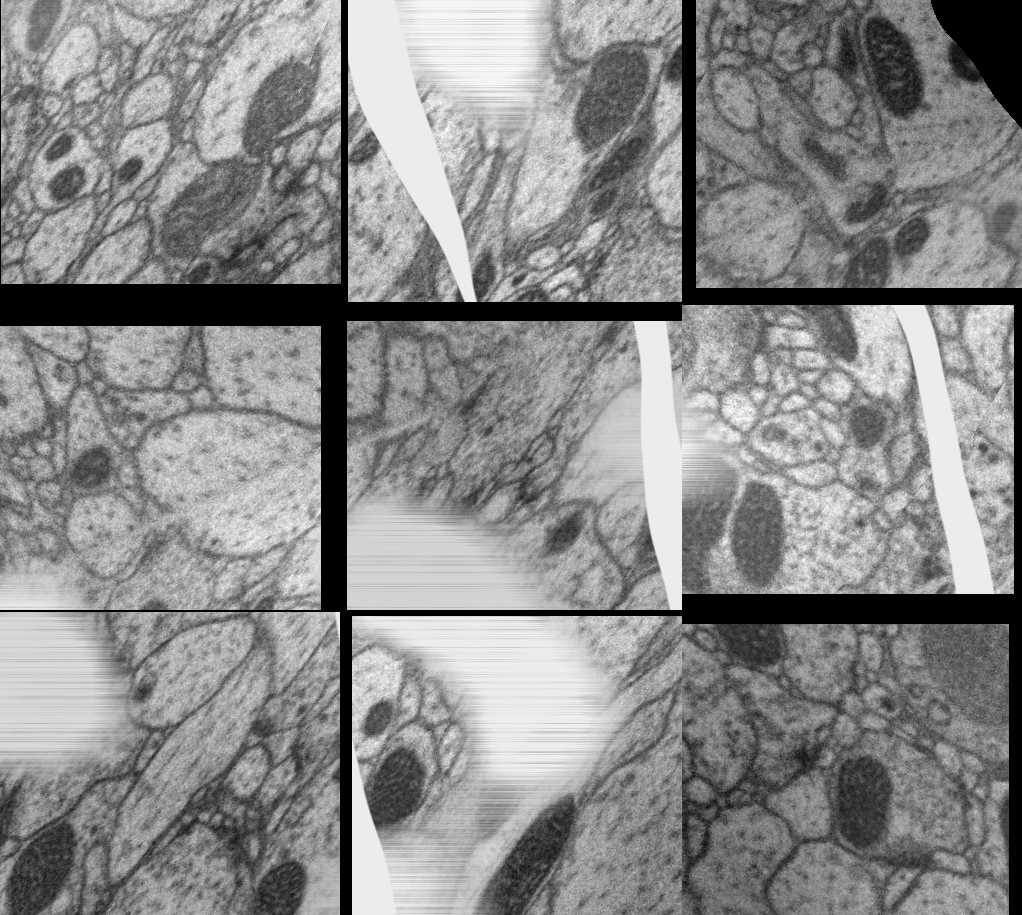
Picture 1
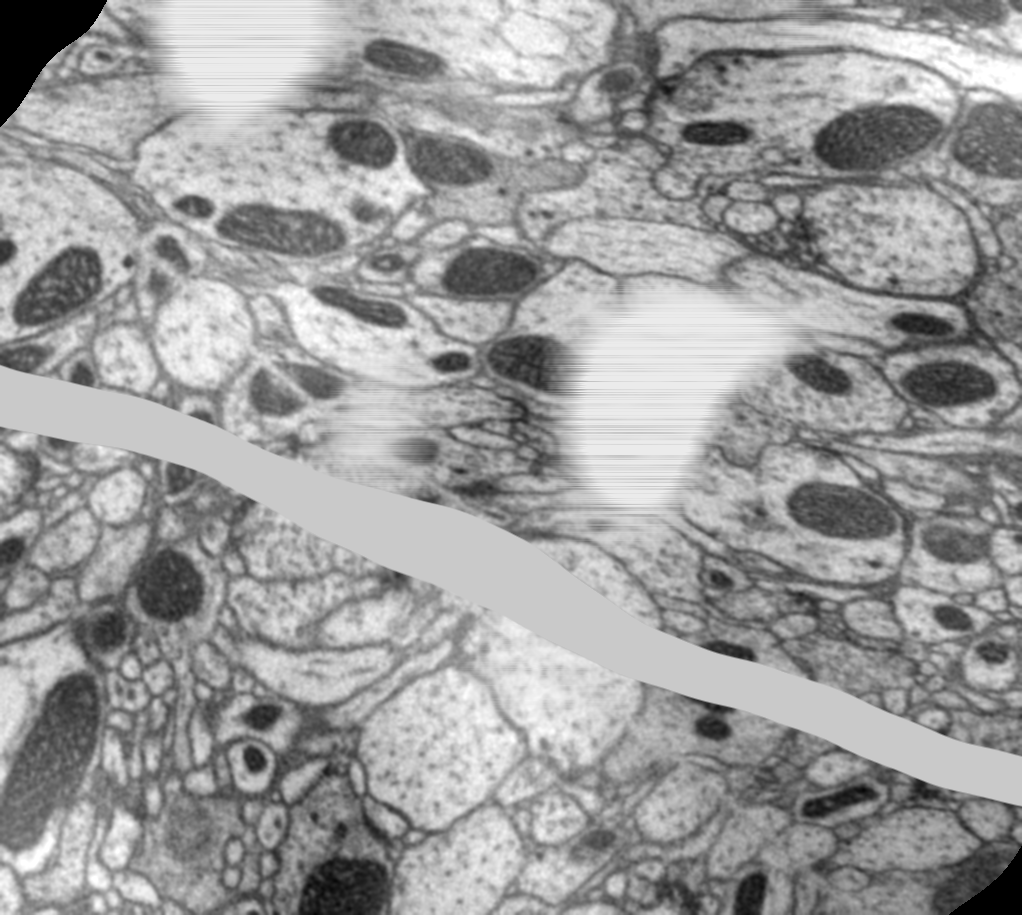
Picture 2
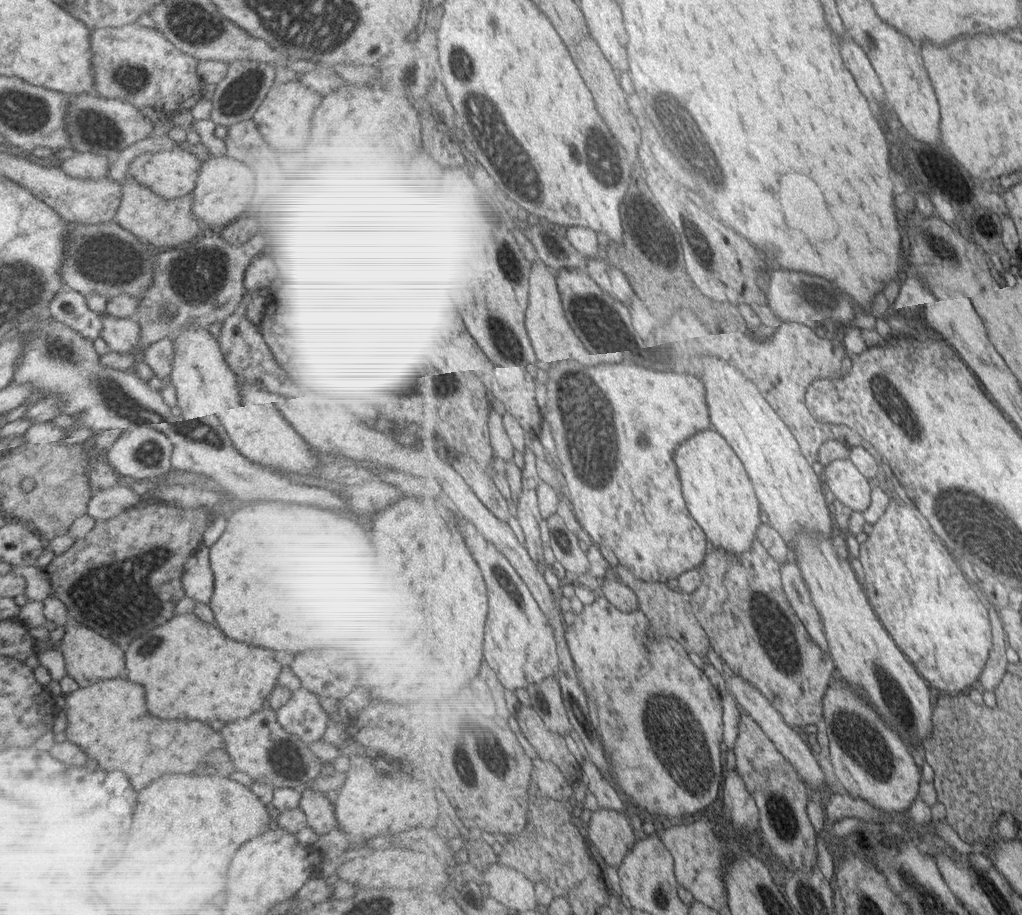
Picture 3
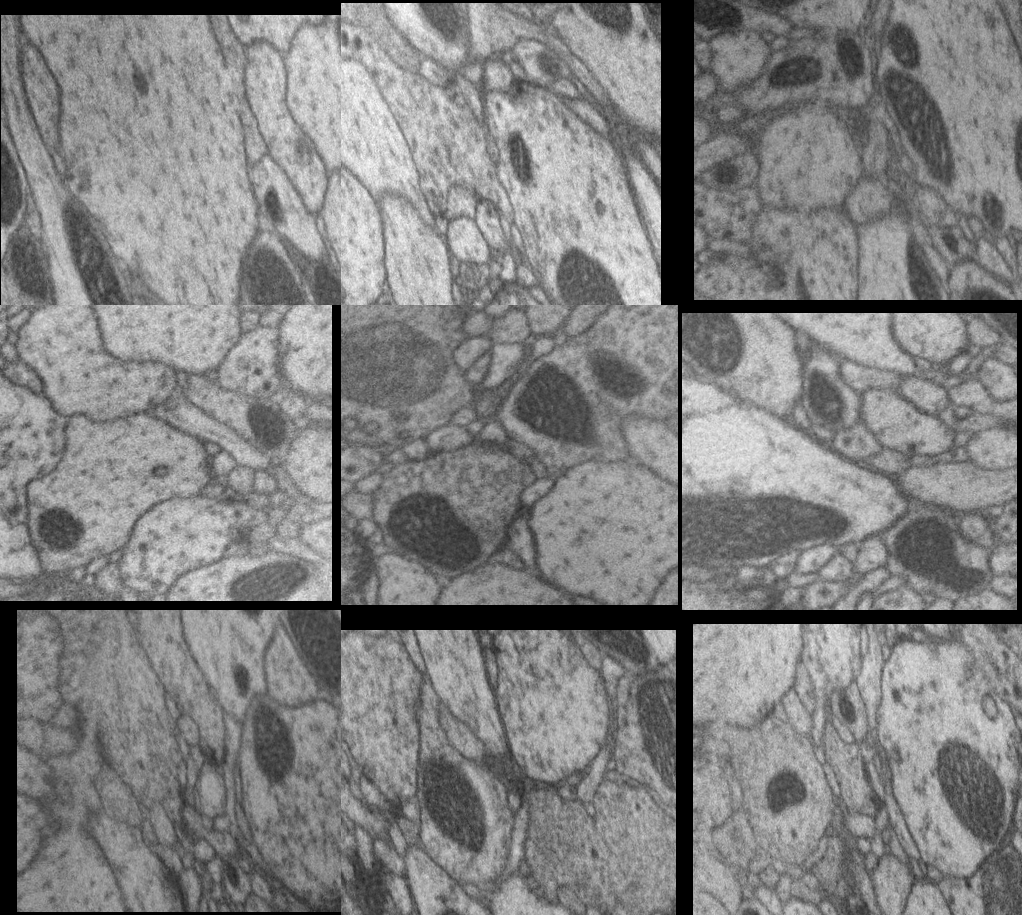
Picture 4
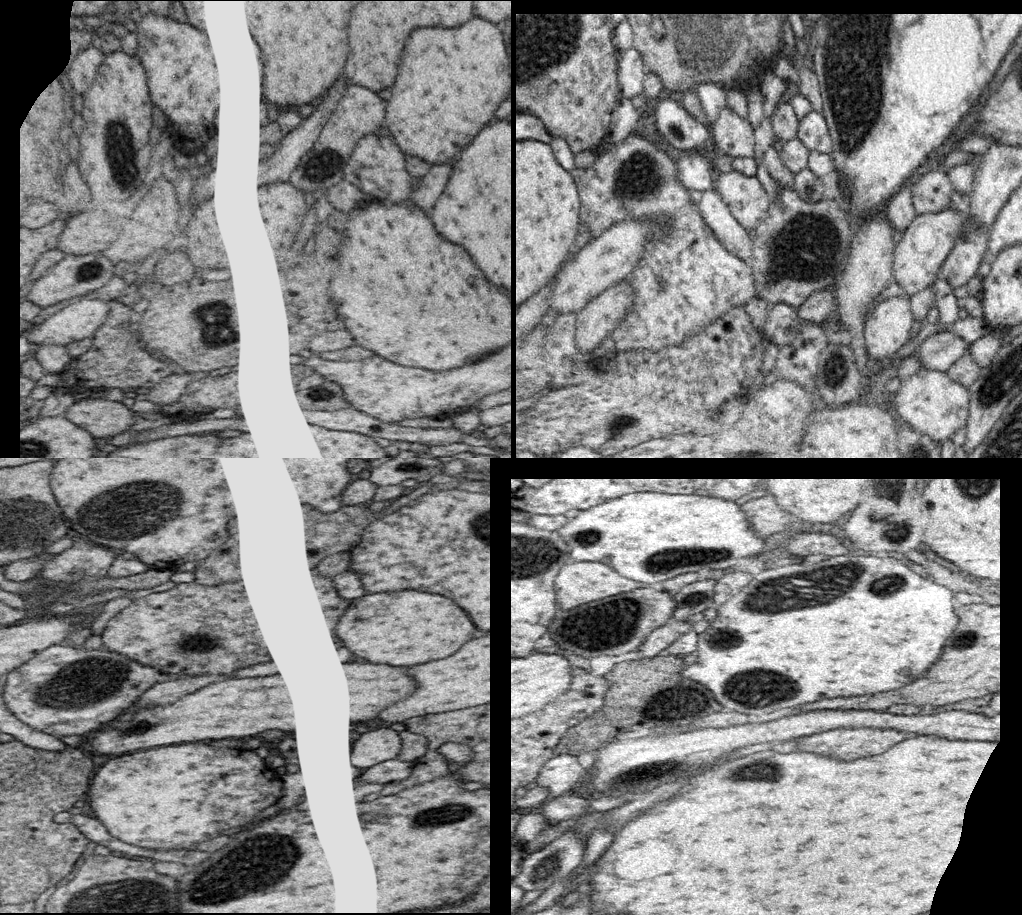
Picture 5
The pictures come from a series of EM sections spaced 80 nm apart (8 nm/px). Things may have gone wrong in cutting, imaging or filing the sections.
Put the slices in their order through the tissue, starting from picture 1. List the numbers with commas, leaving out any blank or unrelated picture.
1, 4, 5, 2, 3

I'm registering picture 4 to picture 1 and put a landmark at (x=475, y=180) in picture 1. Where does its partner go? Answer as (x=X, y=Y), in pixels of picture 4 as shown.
(x=592, y=123)

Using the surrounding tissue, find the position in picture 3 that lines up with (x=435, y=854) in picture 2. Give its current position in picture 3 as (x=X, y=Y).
(x=212, y=642)

